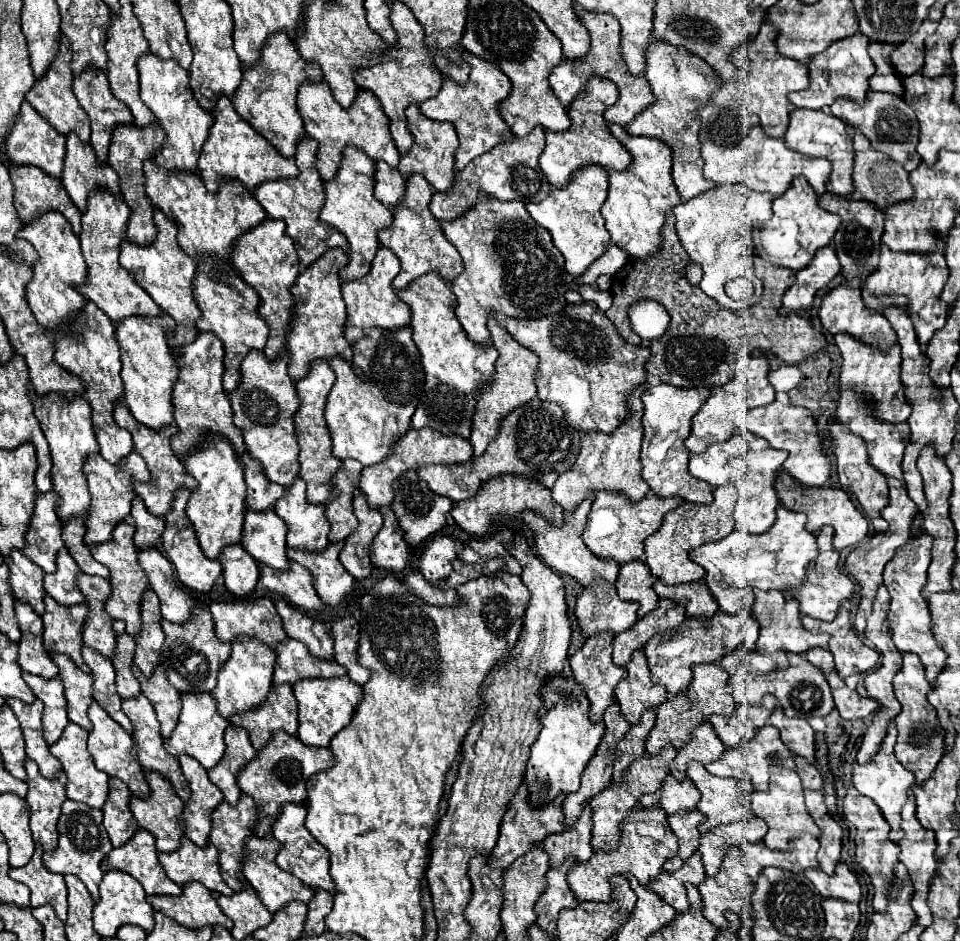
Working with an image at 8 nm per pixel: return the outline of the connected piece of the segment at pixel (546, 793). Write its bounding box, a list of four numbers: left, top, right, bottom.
[524,672,604,808]

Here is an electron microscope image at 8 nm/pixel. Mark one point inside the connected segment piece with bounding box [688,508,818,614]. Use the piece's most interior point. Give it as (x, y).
(735, 566)

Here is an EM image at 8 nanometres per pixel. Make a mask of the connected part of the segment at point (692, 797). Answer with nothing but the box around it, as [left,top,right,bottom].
[658,776,698,816]

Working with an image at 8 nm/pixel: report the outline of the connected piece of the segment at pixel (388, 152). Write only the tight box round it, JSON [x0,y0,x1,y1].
[298,82,400,182]

